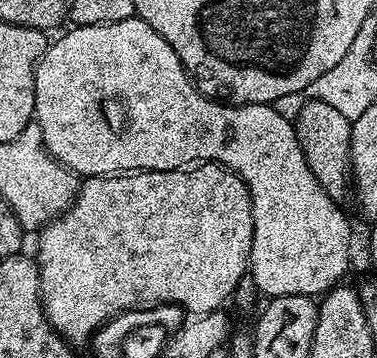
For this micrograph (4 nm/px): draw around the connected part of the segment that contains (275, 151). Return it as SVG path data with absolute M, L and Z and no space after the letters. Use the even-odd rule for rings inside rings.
M137 18L112 22L111 24L97 24L96 26L74 26L69 29L71 32L63 31L58 41L51 43L46 52L38 60L38 67L34 69L34 93L36 102L34 103L34 120L40 126L42 137L46 143L46 148L51 156L56 157L59 162L71 172L79 177L88 176L117 176L119 174L129 174L132 172L177 172L187 166L197 165L199 162L209 162L220 164L224 168L229 168L235 172L241 180L246 183L246 188L250 192L252 202L252 250L250 251L250 266L248 276L254 280L257 291L266 298L275 296L309 296L311 298L321 298L332 289L339 287L346 276L346 271L350 268L350 220L342 213L343 205L330 197L316 182L316 174L308 170L308 162L304 158L304 150L300 146L297 134L294 133L294 126L288 118L282 118L276 114L274 107L268 104L227 104L221 100L211 100L204 95L194 85L194 81L186 73L185 66L180 62L176 50L148 26L148 22ZM122 96L122 104L126 107L126 124L130 127L130 132L123 136L117 136L110 128L78 128L78 119L85 112L94 112L105 100L118 100Z

